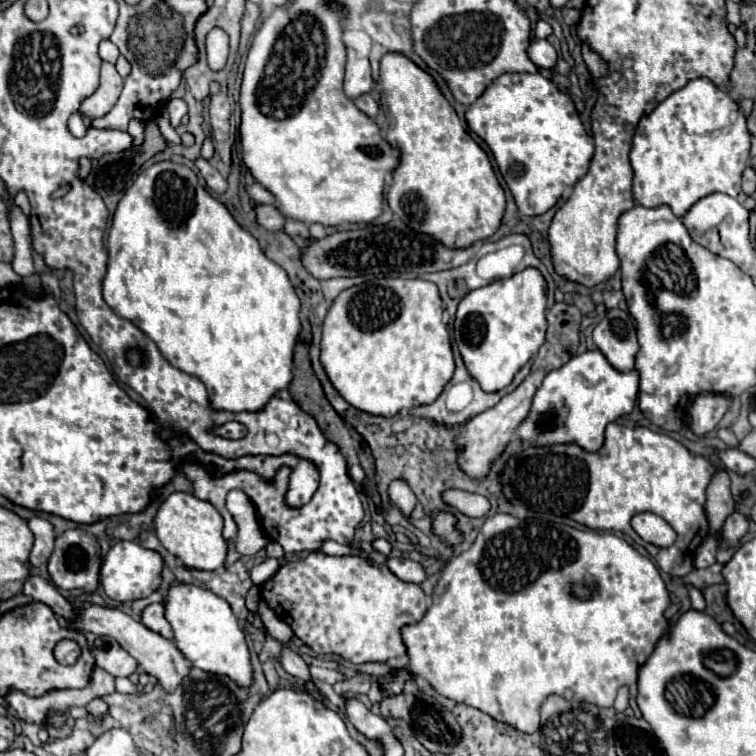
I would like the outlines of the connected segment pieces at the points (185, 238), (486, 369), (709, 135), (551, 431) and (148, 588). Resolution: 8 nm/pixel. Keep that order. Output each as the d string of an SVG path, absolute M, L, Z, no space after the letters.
M172 161L154 163L152 167L148 167L138 175L134 185L120 199L108 233L108 273L104 277L104 301L114 309L118 317L132 321L142 333L146 333L158 345L162 357L168 363L182 369L184 373L196 375L206 385L214 409L226 409L234 413L238 411L258 413L278 391L286 389L288 383L292 381L292 351L300 333L300 319L298 319L300 299L294 287L290 285L286 271L262 253L258 241L248 231L244 231L234 221L234 217L230 217L228 209L220 201L210 197L206 189L200 187L196 173L186 165L172 163Z
M528 267L508 279L492 281L470 291L458 305L454 341L464 367L486 393L494 393L512 383L514 375L540 349L546 335L546 281L538 269Z
M694 79L686 87L664 99L650 115L642 117L632 137L630 163L634 169L632 193L636 203L654 207L666 203L672 207L676 217L682 217L698 199L710 193L730 193L736 197L740 193L740 177L746 169L750 157L750 133L746 127L746 115L740 105L710 79Z
M594 349L572 357L566 365L550 371L534 395L528 417L518 425L516 433L522 443L534 447L552 447L560 443L576 443L586 451L598 451L604 445L604 429L610 421L632 413L638 395L638 373L616 371L606 357Z
M118 541L116 545L110 547L110 551L104 557L104 563L100 569L100 581L102 581L104 593L110 599L118 603L126 603L126 601L150 597L162 583L162 569L164 569L164 559L158 551L146 549L134 541Z

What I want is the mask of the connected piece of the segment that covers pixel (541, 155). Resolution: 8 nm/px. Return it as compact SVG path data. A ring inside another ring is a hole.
M504 73L494 79L468 107L466 123L490 147L522 215L536 217L546 213L558 203L568 185L574 185L588 173L588 165L594 153L592 137L586 133L572 99L566 93L558 91L556 85L540 73Z

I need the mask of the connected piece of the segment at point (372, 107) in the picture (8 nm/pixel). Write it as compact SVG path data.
M364 93L364 95L356 97L354 103L356 103L356 107L358 107L360 111L364 111L366 115L370 115L372 119L378 115L378 103L376 103L376 99L374 99L370 93Z

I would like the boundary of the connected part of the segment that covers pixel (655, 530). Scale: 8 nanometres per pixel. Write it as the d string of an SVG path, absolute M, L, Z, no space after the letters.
M638 513L632 519L632 529L646 541L658 547L666 547L674 543L674 529L662 521L662 517L654 513Z

